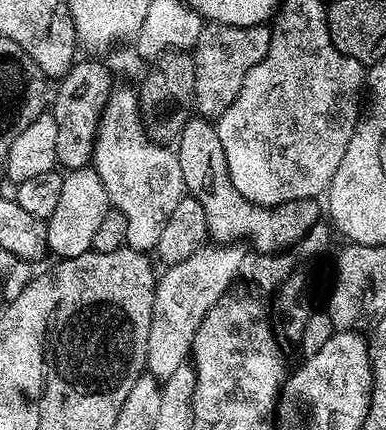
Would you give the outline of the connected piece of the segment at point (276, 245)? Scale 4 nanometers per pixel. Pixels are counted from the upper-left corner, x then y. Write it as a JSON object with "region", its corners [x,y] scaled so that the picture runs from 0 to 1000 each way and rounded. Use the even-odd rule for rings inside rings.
{"region":[[[492,272],[456,323],[453,356],[464,372],[464,400],[474,400],[479,440],[526,484],[531,533],[539,551],[562,567],[604,567],[611,553],[645,553],[655,572],[687,595],[725,584],[759,553],[759,526],[718,498],[715,486],[663,479],[619,447],[609,447],[609,428],[598,428],[598,409],[588,400],[588,363],[578,353],[578,335],[562,314],[562,295],[539,274]]]}

